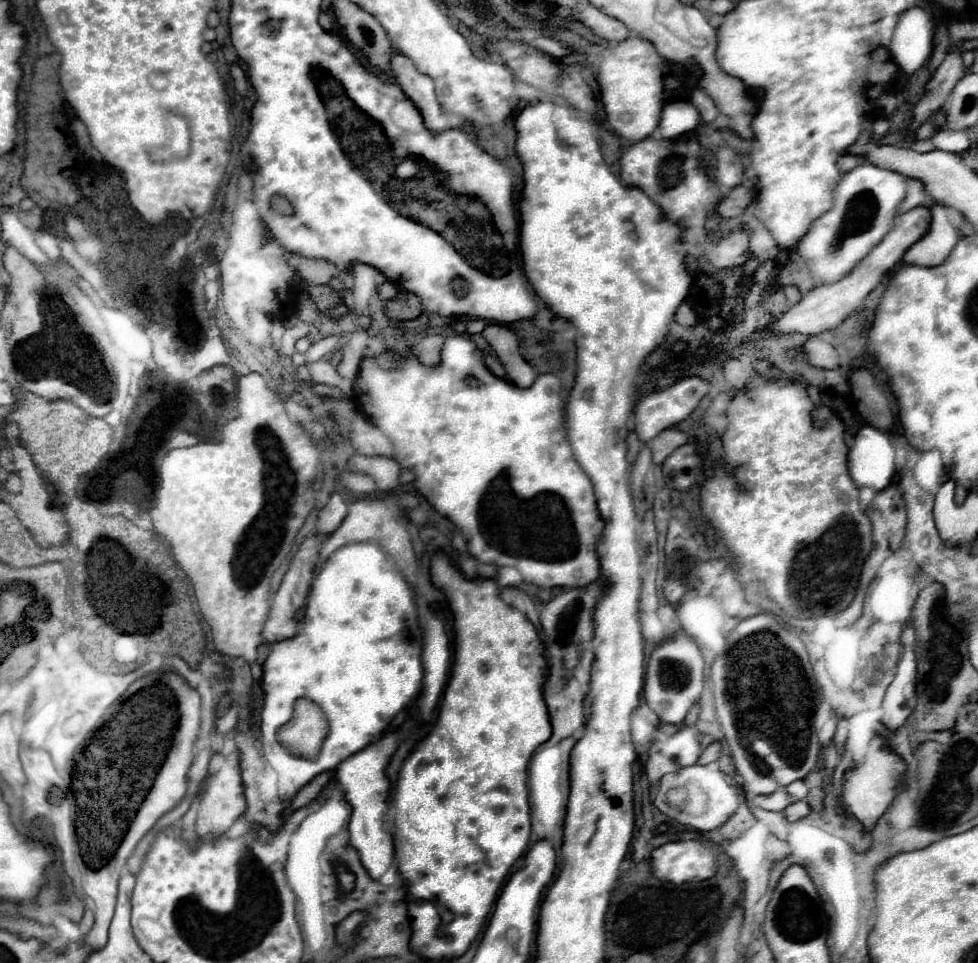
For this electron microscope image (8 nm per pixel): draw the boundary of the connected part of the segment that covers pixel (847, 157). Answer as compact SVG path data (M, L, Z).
M843 154L843 156L837 160L837 168L839 168L841 172L853 170L857 164L859 164L859 156L853 156L853 154Z

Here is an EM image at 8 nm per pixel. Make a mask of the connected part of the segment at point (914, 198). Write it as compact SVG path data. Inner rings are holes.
M909 178L909 186L907 186L907 196L903 200L903 204L899 206L899 212L907 212L915 206L921 206L929 200L925 188L923 188L923 182L921 180L915 180L915 178Z

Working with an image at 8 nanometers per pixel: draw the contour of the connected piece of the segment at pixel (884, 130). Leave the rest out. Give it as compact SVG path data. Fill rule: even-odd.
M878 118L871 124L871 131L875 142L879 142L886 134L888 134L891 127L891 121L887 118Z

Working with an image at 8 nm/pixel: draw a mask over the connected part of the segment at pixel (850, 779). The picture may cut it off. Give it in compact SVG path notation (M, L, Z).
M875 736L873 742L871 742L865 764L845 772L845 784L843 784L845 812L849 816L855 816L865 826L865 830L871 830L873 824L877 822L877 818L887 810L893 796L897 794L895 788L897 788L899 778L903 776L903 772L905 772L905 762L899 756L891 754L887 750L887 746L883 744L883 740L879 736Z

